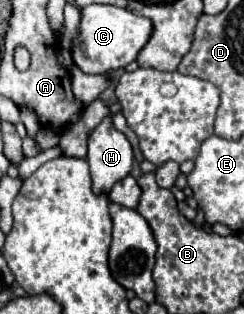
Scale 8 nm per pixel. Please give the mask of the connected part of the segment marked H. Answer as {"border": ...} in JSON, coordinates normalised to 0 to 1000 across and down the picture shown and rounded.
{"border":[[[459,331],[426,382],[377,414],[361,439],[361,522],[377,561],[377,605],[393,618],[443,611],[467,580],[500,573],[541,541],[541,465],[525,439],[467,408],[459,376],[492,357],[492,331]]]}

